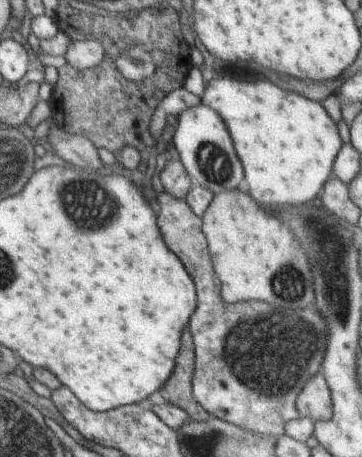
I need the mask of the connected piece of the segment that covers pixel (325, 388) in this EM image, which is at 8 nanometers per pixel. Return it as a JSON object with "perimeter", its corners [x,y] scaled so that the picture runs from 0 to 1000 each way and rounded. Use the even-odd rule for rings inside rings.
{"perimeter":[[[887,814],[854,827],[837,853],[820,864],[818,891],[831,915],[856,915],[867,923],[914,919],[914,856]]]}

